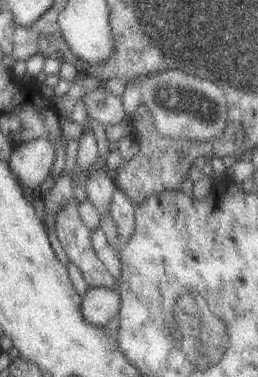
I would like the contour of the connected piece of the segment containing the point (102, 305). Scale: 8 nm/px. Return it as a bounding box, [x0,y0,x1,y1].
[79,287,120,326]

